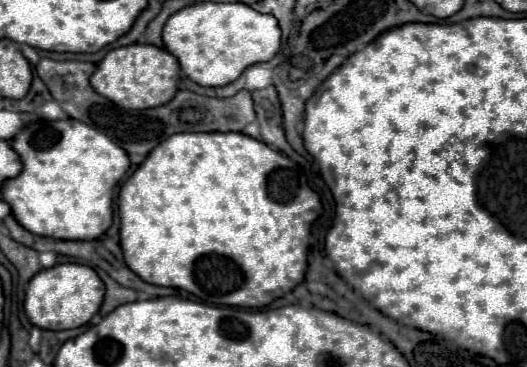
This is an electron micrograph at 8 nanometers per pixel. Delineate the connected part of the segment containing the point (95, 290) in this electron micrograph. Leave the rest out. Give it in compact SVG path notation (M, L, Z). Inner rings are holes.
M63 263L39 271L29 281L23 309L27 319L41 329L53 329L53 331L75 329L89 323L89 319L99 311L103 295L105 295L105 285L91 267L79 263Z

